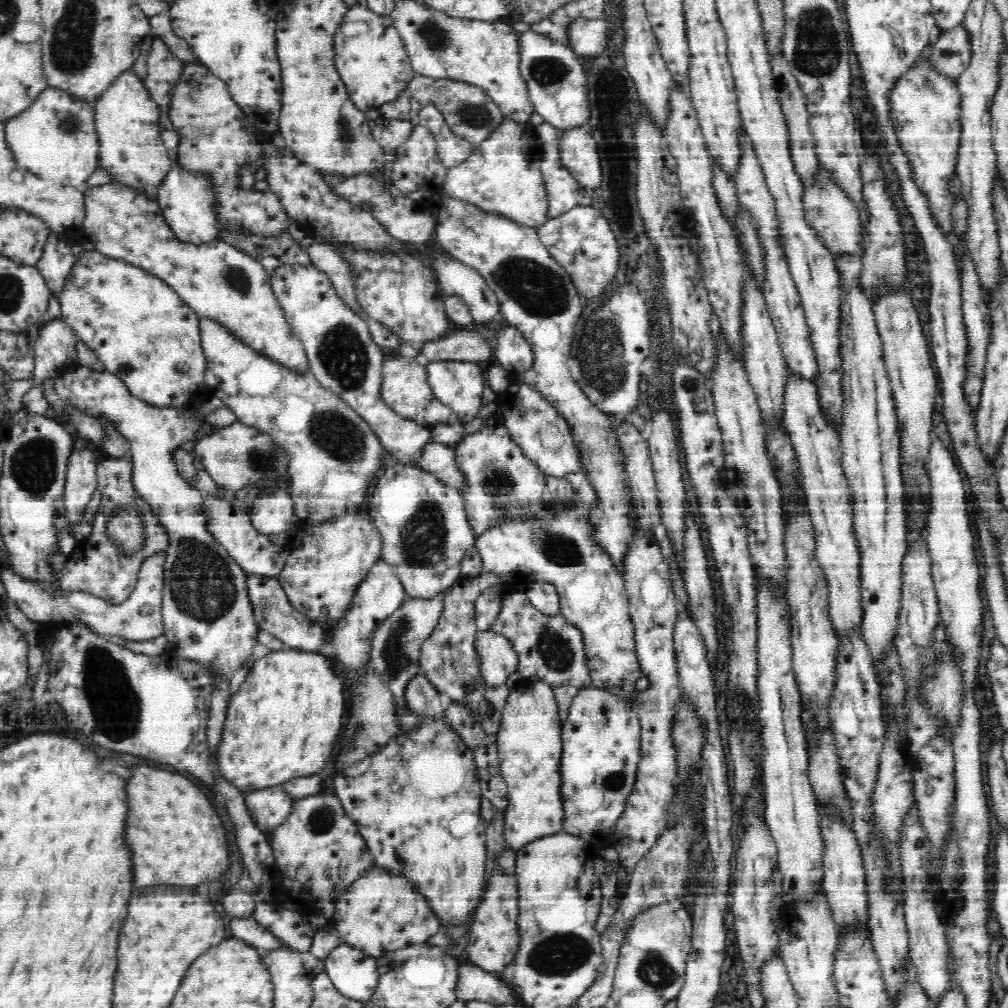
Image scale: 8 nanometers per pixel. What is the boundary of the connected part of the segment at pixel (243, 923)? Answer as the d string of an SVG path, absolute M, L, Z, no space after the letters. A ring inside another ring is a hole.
M234 918L230 922L232 936L246 940L248 944L262 950L280 948L280 941L274 937L264 925L256 922L255 918Z

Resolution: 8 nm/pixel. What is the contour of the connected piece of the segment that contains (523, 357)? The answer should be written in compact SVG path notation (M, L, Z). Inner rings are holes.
M500 319L494 362L498 362L514 376L523 374L534 364L534 349L518 329L502 322Z

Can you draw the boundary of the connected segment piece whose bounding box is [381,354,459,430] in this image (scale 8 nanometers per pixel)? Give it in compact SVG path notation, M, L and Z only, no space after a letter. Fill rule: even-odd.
M389 354L383 366L384 378L382 383L382 398L404 418L408 418L429 430L436 430L437 426L458 425L458 417L447 404L440 402L429 385L427 368L416 359Z

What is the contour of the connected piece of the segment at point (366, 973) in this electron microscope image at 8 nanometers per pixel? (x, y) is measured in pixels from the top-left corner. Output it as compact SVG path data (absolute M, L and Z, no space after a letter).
M342 942L326 957L324 971L342 994L370 1001L378 980L375 957Z

